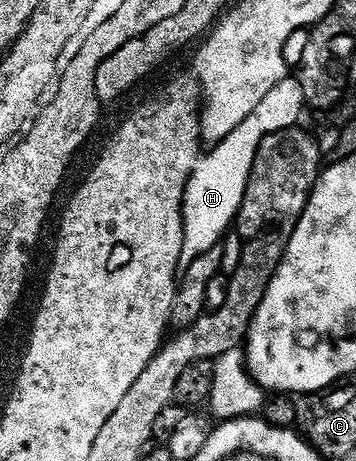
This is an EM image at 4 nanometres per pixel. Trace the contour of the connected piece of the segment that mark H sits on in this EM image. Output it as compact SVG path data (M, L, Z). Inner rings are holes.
M286 78L267 94L259 106L231 134L223 138L223 142L212 145L197 161L195 170L185 187L185 205L183 214L183 250L177 267L178 281L182 280L195 258L199 254L207 254L207 250L218 247L222 242L221 235L234 227L237 211L241 209L243 194L247 190L247 182L251 174L251 166L255 162L255 154L263 142L276 132L298 127L301 111L307 105L303 98L303 90L295 78Z

